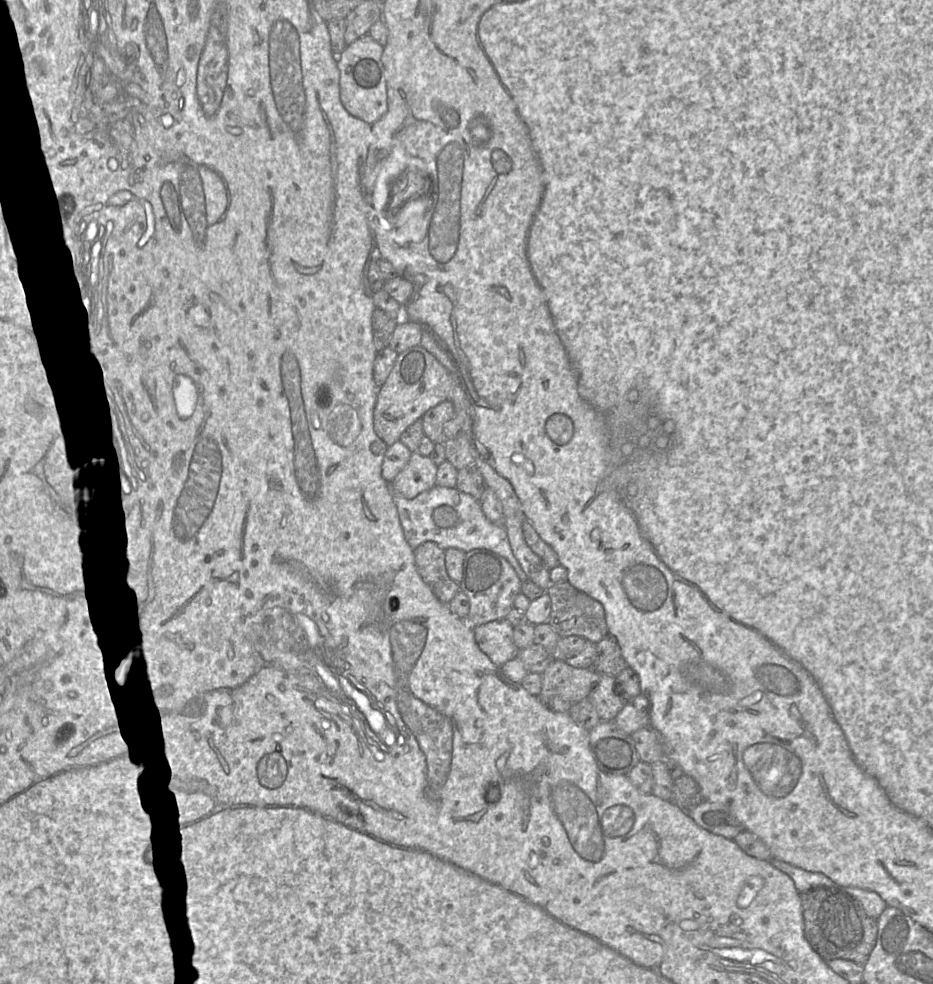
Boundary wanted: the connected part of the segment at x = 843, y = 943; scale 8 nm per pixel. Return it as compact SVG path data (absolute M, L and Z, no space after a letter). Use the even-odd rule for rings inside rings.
M818 887L800 894L804 922L804 933L810 946L825 961L834 959L850 960L864 964L873 950L877 938L877 920L869 917L851 896L834 888Z

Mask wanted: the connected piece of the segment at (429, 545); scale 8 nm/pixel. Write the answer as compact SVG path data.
M426 541L414 550L415 564L423 581L429 586L434 595L443 604L449 604L460 590L458 582L452 580L445 567L445 551L433 541Z

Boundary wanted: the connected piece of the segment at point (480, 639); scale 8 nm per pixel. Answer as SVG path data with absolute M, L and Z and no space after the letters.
M506 619L491 621L473 629L480 650L498 667L517 657L518 648L513 642L514 626Z

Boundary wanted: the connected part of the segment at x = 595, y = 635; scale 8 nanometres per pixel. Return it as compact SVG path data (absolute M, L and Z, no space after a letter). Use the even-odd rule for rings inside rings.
M568 581L550 584L546 593L550 596L552 609L548 623L560 637L581 636L597 644L608 635L608 628L603 605L573 587Z

